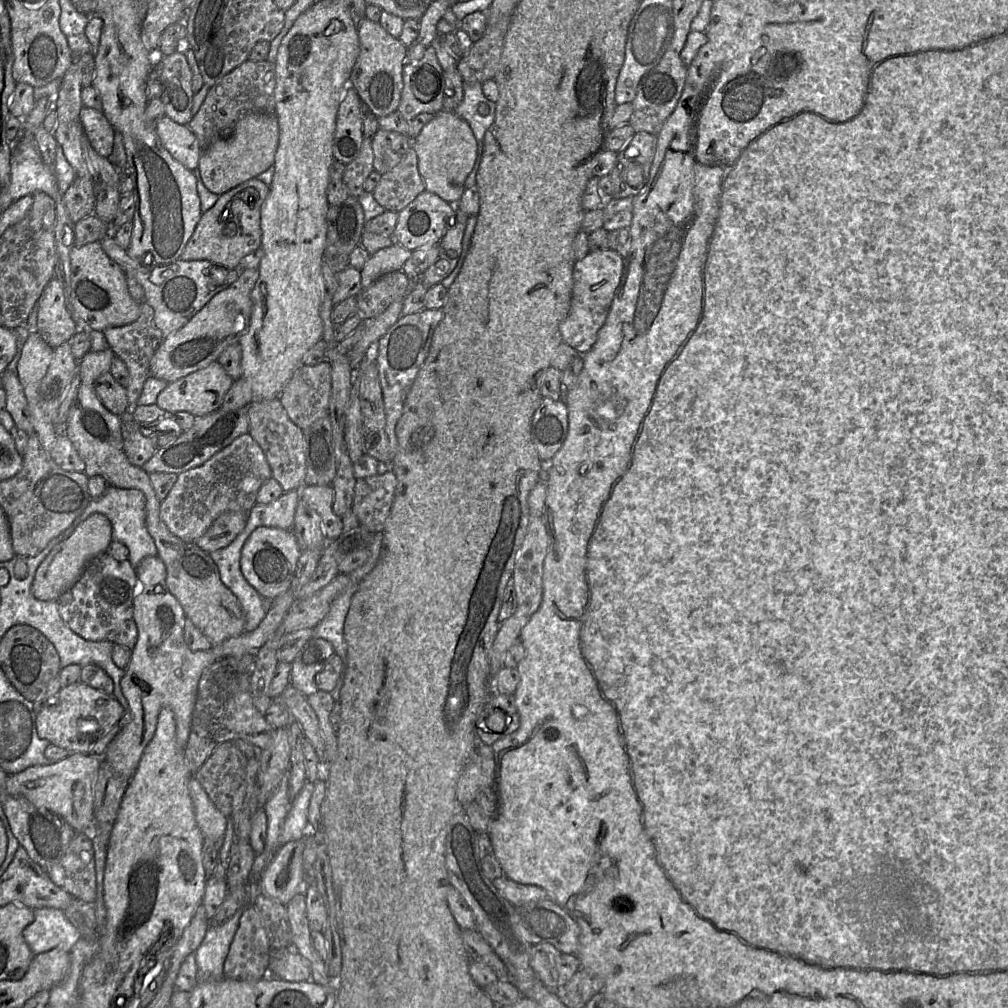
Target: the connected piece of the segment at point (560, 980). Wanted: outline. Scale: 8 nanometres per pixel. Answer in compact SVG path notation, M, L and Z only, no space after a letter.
M544 942L532 945L530 965L541 982L552 990L565 985L581 968L575 954L563 953Z

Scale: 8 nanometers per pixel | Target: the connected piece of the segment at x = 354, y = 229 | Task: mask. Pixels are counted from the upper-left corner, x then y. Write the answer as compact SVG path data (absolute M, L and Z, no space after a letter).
M349 195L341 204L329 206L324 261L334 273L350 266L350 255L361 244L365 224L359 198Z

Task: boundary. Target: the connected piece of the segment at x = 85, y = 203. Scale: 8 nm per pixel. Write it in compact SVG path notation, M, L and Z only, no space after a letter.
M77 176L62 194L62 200L73 223L94 215L95 192L93 180Z

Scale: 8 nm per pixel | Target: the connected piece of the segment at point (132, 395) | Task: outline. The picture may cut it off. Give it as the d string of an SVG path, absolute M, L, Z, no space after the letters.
M145 300L140 305L141 313L136 321L124 326L109 327L102 331L115 356L120 358L128 368L130 382L126 388L128 399L127 411L133 414L134 409L138 406L137 401L142 393L144 383L147 377L151 375L151 359L164 339L162 331L156 324L154 309Z

